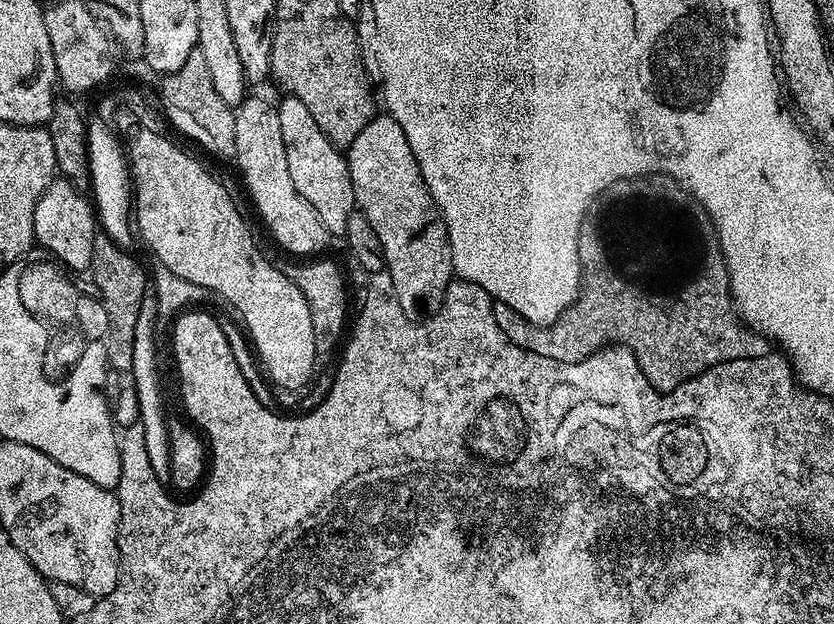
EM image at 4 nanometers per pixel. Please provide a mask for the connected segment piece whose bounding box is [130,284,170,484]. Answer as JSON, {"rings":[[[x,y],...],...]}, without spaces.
{"rings":[[[148,284],[145,288],[141,309],[138,312],[136,336],[134,338],[134,360],[130,371],[133,378],[132,387],[138,394],[140,424],[143,426],[143,444],[146,446],[147,458],[158,480],[166,483],[169,478],[169,438],[166,415],[162,412],[162,402],[156,380],[156,358],[154,356],[154,326],[158,324],[157,298],[155,288]]]}

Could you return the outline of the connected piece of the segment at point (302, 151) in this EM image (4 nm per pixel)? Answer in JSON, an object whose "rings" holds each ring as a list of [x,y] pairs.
{"rings":[[[290,95],[283,99],[276,104],[276,113],[282,130],[282,146],[286,146],[286,167],[290,170],[294,190],[310,202],[314,214],[322,218],[322,226],[326,226],[333,237],[343,237],[352,212],[357,211],[345,153],[333,146],[326,134],[322,134],[322,126],[314,122],[314,114],[310,114],[310,109],[303,102]]]}

